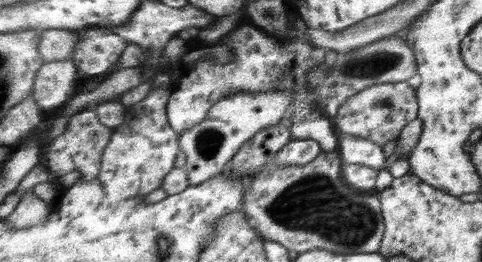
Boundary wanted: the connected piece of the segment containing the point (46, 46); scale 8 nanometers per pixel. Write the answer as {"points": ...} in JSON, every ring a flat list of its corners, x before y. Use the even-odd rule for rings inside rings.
{"points":[[54,29,40,33,39,53,44,61,70,60,78,44,74,30]]}

